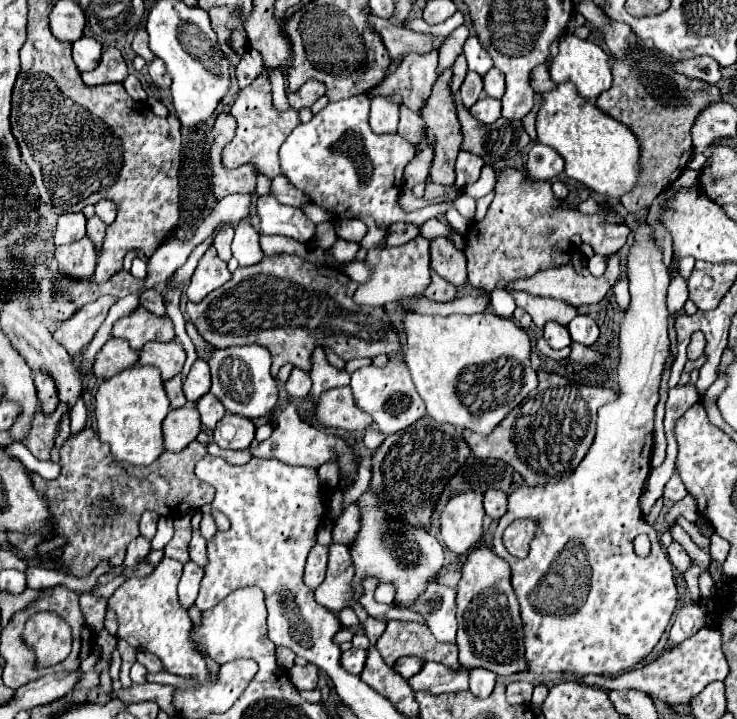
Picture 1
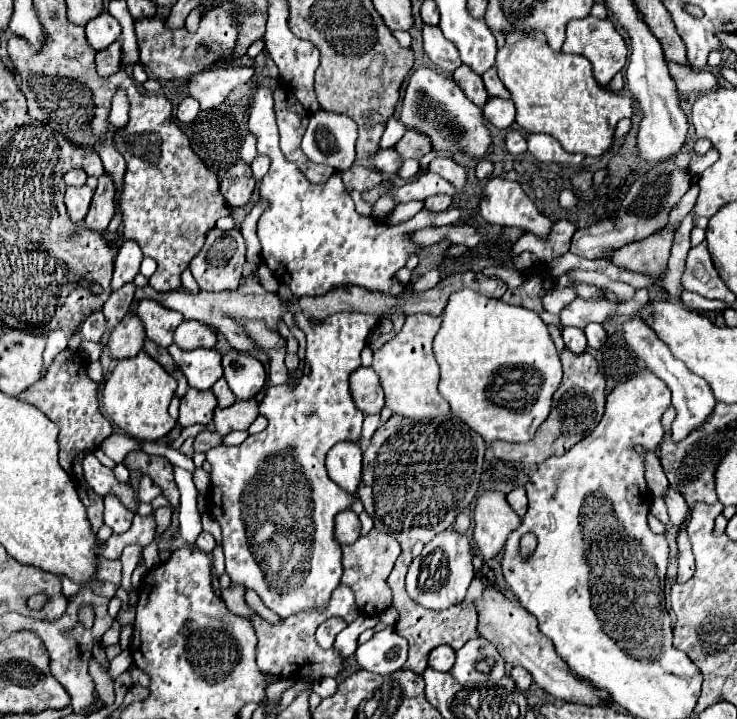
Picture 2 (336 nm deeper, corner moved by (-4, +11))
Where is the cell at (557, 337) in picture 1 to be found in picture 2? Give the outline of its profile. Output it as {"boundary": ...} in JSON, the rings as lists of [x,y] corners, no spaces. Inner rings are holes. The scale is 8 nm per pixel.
{"boundary":[[[564,327],[562,329],[562,337],[564,337],[564,343],[570,351],[574,353],[584,353],[586,349],[586,337],[584,337],[584,331],[578,329],[578,327]]]}

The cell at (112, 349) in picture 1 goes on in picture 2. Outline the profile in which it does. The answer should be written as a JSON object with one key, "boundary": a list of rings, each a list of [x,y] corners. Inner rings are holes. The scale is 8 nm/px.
{"boundary":[[[128,313],[110,333],[108,339],[108,351],[112,359],[130,359],[136,357],[136,353],[142,349],[146,335],[140,319],[132,313]]]}

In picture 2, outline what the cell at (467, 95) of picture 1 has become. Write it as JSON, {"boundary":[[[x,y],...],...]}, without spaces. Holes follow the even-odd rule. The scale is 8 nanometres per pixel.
{"boundary":[[[460,65],[454,73],[454,81],[474,105],[484,107],[484,103],[488,99],[488,93],[486,93],[482,77],[478,73],[474,73],[468,65]]]}

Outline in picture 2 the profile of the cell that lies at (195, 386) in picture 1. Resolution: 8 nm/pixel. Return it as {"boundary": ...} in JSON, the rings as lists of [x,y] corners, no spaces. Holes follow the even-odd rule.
{"boundary":[[[176,345],[168,347],[176,367],[186,375],[188,385],[200,391],[210,389],[222,377],[220,353],[216,349],[196,349],[196,351],[182,351]]]}

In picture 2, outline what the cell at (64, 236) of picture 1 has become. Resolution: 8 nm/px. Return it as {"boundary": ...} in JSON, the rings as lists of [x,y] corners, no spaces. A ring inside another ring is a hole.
{"boundary":[[[88,185],[66,189],[64,203],[68,207],[68,217],[70,217],[72,223],[82,223],[84,221],[84,217],[88,213],[88,207],[90,207],[90,201],[92,201],[92,195],[94,195],[94,191]]]}

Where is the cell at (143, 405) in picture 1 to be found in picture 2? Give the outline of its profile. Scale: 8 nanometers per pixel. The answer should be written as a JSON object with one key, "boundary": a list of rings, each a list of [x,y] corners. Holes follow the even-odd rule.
{"boundary":[[[140,351],[136,357],[124,359],[114,367],[102,391],[102,407],[108,419],[130,437],[140,441],[156,441],[176,425],[176,421],[168,413],[174,391],[176,379],[168,375],[148,353]]]}

